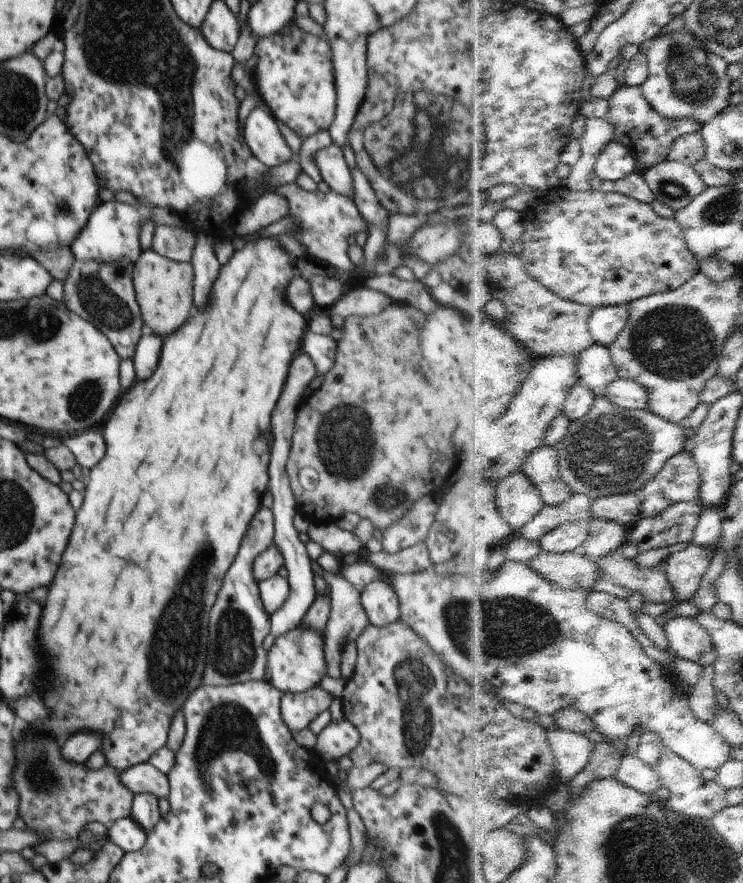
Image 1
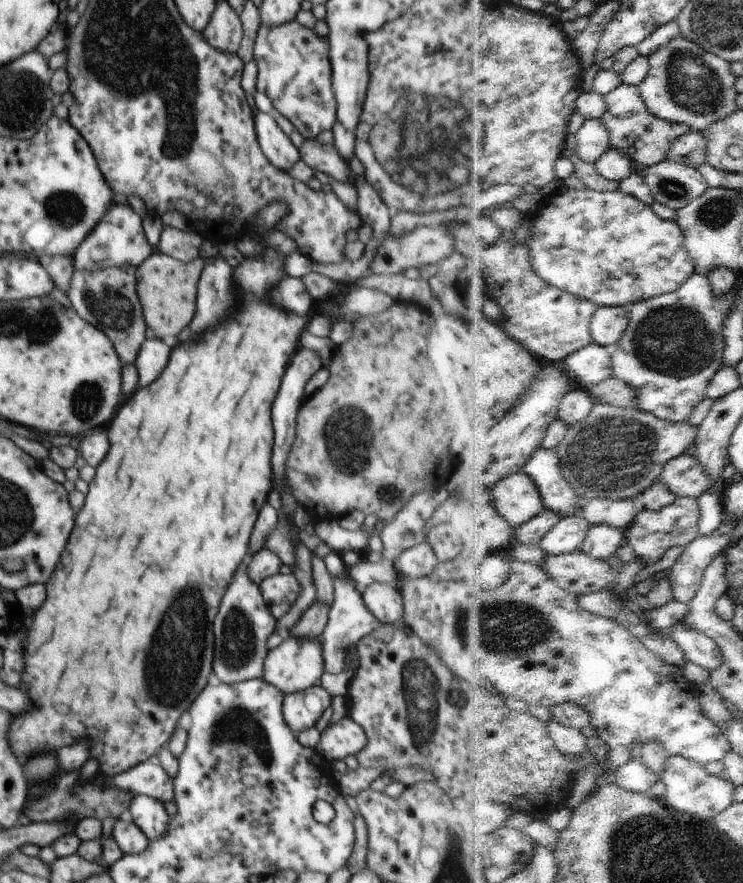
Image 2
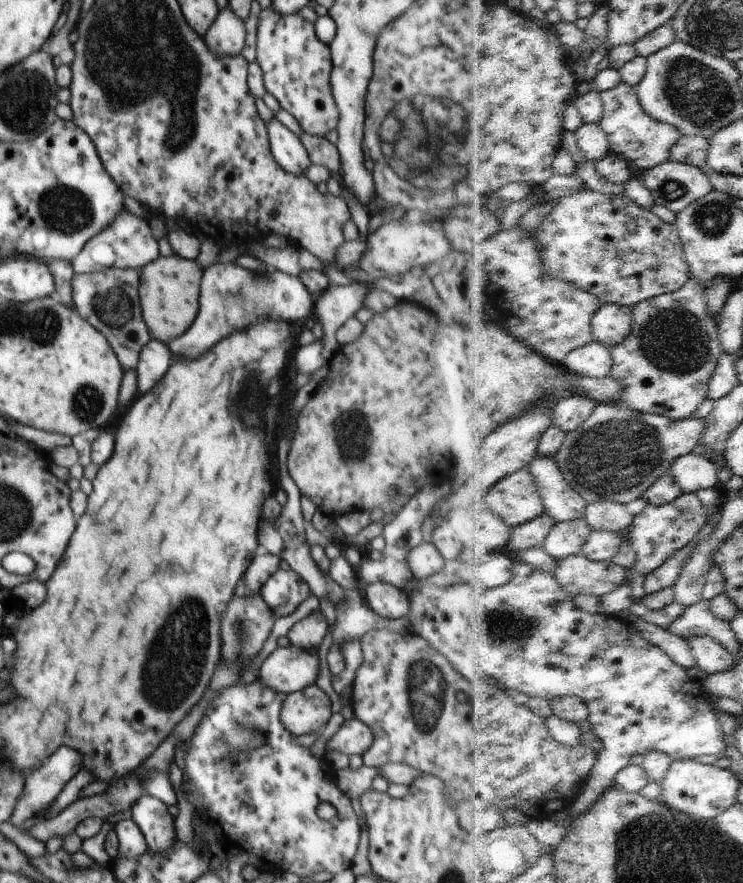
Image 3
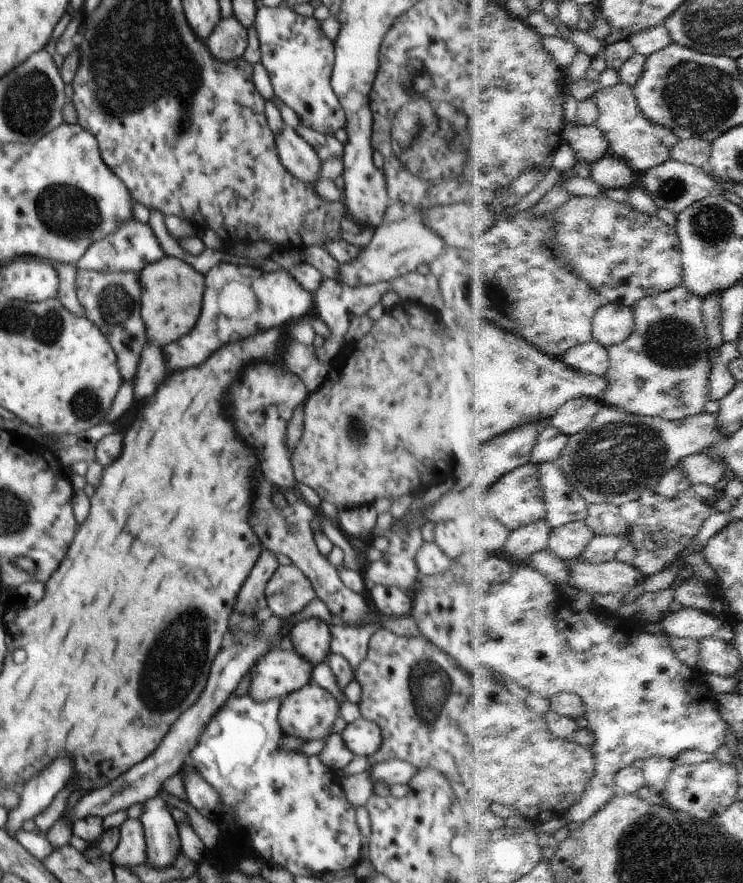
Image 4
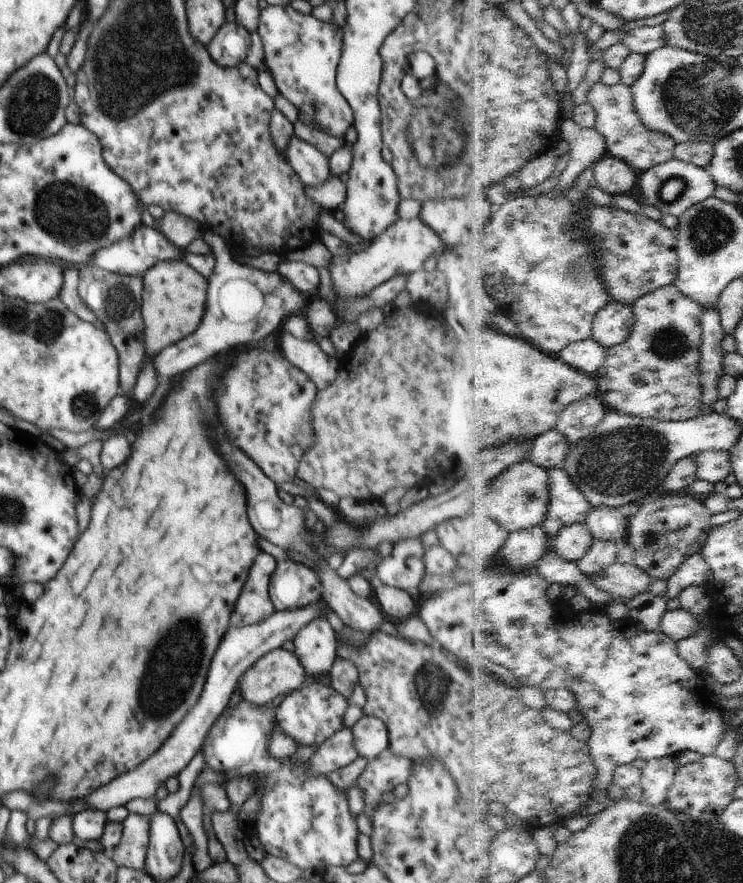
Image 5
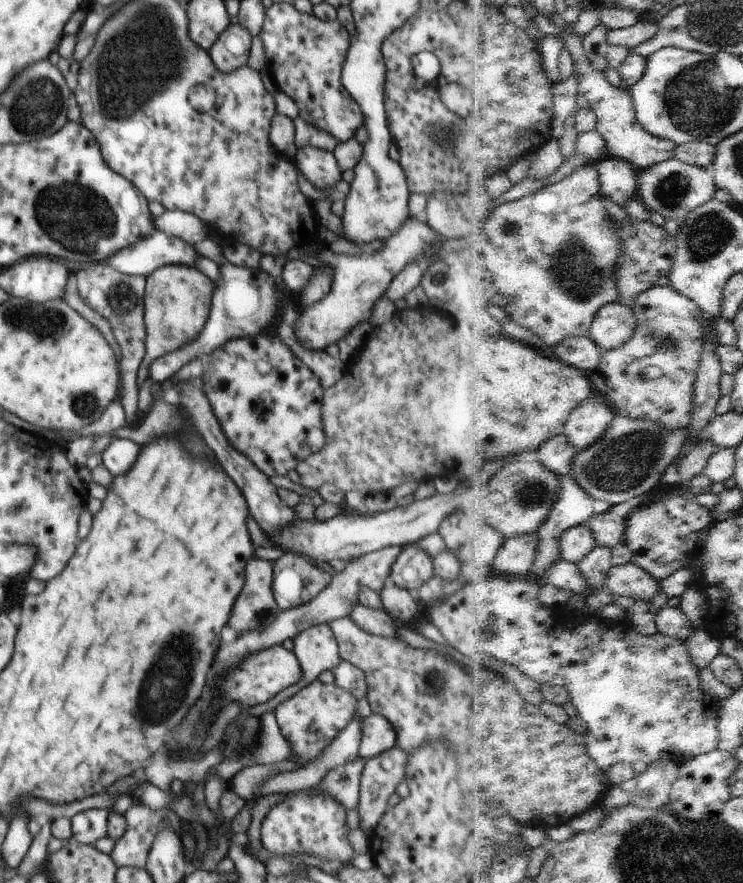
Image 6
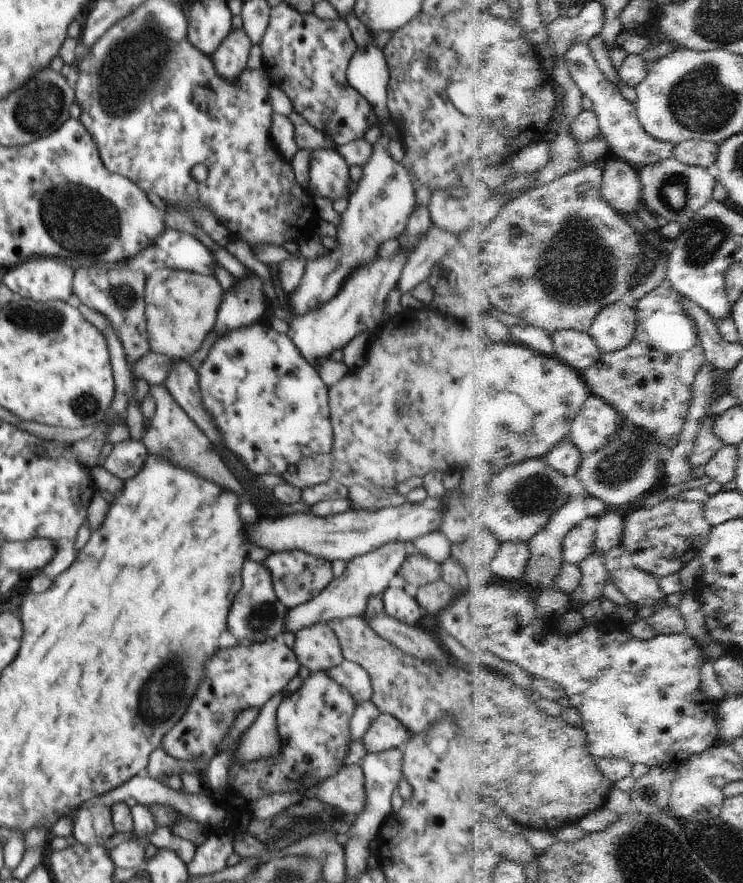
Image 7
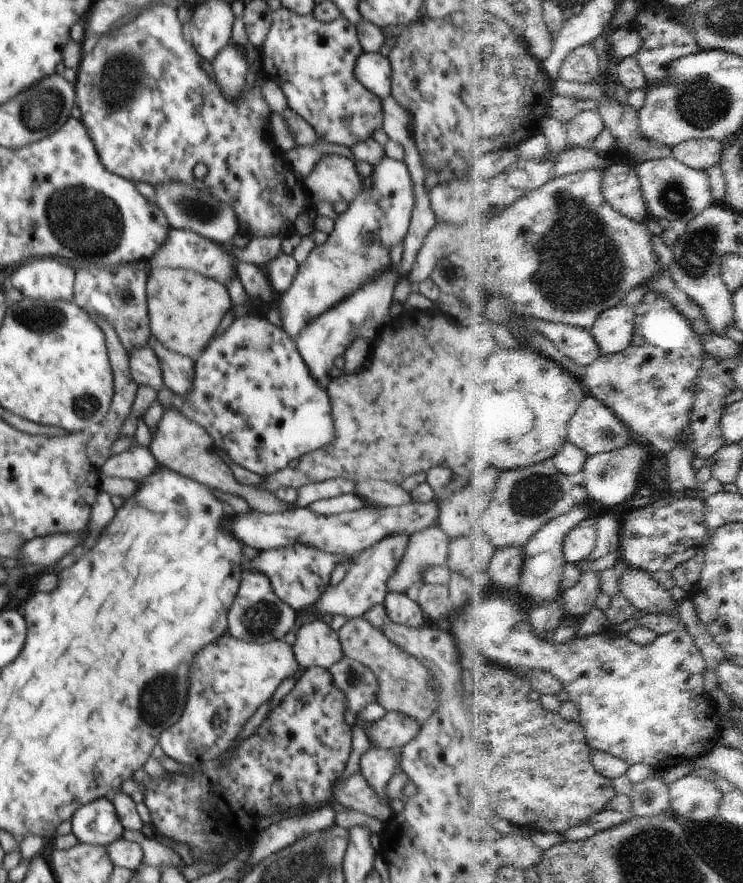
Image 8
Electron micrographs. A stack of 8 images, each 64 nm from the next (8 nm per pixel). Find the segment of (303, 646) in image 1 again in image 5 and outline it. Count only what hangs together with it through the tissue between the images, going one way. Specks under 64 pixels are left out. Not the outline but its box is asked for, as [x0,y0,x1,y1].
[238,647,306,707]

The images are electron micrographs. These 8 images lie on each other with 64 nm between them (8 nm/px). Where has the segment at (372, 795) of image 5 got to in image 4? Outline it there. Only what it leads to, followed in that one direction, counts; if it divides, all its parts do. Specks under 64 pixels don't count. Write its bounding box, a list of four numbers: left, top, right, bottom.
[368,760,417,788]

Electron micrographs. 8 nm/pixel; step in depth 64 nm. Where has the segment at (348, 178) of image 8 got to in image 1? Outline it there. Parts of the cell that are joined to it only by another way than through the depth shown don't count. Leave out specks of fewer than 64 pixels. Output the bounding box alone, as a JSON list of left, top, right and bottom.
[244,107,295,166]

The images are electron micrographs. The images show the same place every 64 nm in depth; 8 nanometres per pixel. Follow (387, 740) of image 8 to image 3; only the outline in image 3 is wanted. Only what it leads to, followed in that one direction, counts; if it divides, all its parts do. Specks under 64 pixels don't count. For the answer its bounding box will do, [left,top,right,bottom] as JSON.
[327,719,374,755]

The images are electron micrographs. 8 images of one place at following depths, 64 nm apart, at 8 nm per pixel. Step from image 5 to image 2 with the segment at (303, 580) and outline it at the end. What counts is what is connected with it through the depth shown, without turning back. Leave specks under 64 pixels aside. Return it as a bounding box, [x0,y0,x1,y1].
[259,571,300,620]

